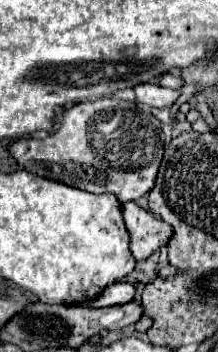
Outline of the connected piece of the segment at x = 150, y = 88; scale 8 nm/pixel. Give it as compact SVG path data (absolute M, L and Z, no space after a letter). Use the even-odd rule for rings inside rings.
M141 83L139 87L133 87L133 91L137 103L145 103L149 107L171 107L179 97L179 91L161 87L157 83Z

